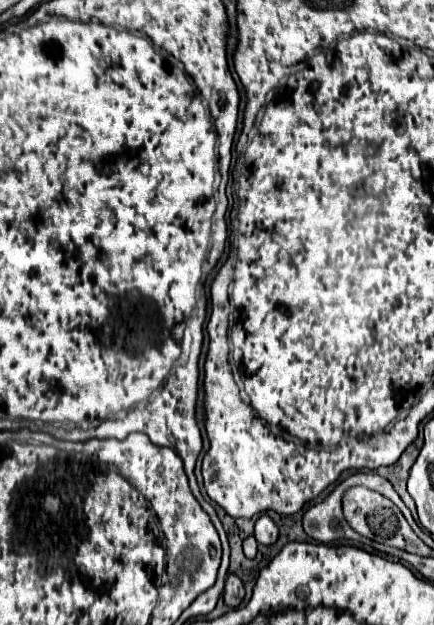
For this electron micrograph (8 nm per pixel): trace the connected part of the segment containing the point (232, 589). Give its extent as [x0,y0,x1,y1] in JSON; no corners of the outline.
[224,574,244,608]

